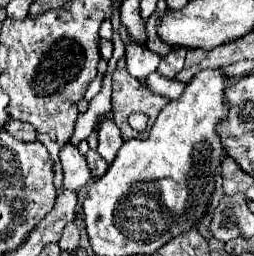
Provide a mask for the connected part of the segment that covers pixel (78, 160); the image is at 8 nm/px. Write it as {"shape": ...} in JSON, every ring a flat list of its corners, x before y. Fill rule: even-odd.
{"shape":[[70,142,60,150,60,162,64,168,64,188,66,190,80,190,84,184,88,184,90,168,86,164,86,158,78,152,76,146]]}

